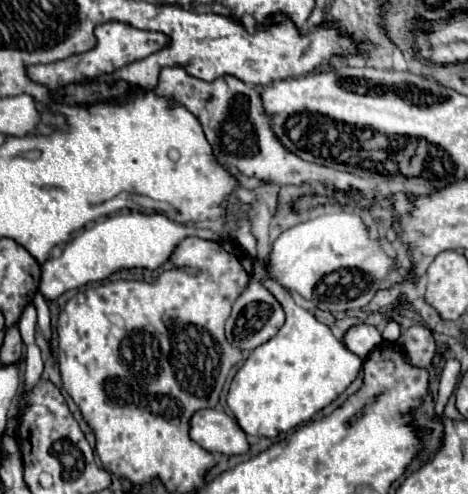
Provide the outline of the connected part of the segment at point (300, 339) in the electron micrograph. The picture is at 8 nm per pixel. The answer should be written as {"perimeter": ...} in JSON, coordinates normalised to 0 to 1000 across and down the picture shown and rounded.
{"perimeter":[[[547,532],[543,540],[543,561],[577,585],[577,593],[594,605],[611,634],[611,654],[603,666],[568,694],[551,698],[534,723],[521,731],[521,739],[509,747],[504,763],[496,767],[491,791],[487,791],[487,824],[496,840],[504,844],[509,860],[530,877],[530,881],[560,881],[560,885],[594,885],[598,877],[611,877],[641,860],[645,852],[667,848],[679,832],[688,832],[697,820],[705,820],[765,759],[774,743],[774,727],[756,719],[726,686],[709,678],[709,666],[692,654],[684,654],[667,634],[654,626],[637,621],[620,593],[598,581],[585,565],[577,565],[560,540],[560,532]]]}

